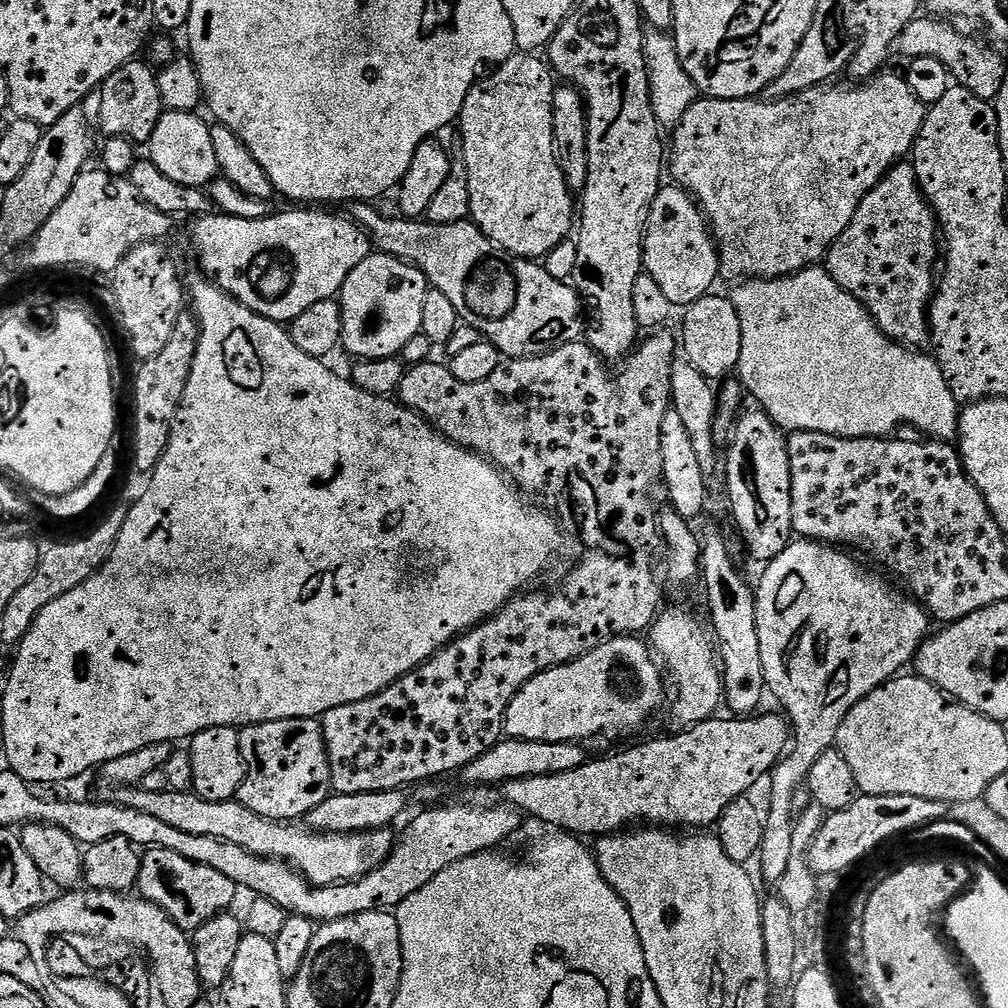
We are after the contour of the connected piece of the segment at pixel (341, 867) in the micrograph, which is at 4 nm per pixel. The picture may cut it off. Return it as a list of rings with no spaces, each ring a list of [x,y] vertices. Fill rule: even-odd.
[[[124,786],[119,792],[119,803],[142,814],[159,818],[166,822],[166,826],[174,826],[186,834],[222,838],[226,842],[234,842],[234,846],[242,846],[242,850],[250,850],[250,854],[255,856],[282,860],[317,886],[359,880],[375,868],[381,868],[394,847],[394,836],[391,836],[393,833],[387,828],[354,834],[314,832],[303,827],[300,829],[300,826],[293,826],[288,822],[273,822],[262,818],[236,798],[226,802],[206,802],[193,791],[151,792],[139,786]]]

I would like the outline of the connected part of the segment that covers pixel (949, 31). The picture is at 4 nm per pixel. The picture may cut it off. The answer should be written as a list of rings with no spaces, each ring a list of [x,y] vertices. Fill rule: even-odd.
[[[928,18],[932,20],[917,19],[906,28],[898,41],[899,51],[904,51],[908,58],[929,56],[938,58],[952,71],[952,79],[957,85],[983,100],[995,101],[996,95],[1002,90],[1002,82],[1006,79],[1004,60],[992,48],[987,48],[980,40],[967,36],[955,28],[955,23],[944,18]]]

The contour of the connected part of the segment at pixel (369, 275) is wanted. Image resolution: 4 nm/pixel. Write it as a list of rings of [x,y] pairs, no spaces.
[[[376,252],[367,256],[354,270],[350,270],[350,278],[340,287],[338,303],[342,314],[342,348],[356,360],[385,360],[391,356],[399,357],[403,348],[415,335],[421,333],[422,305],[426,303],[426,294],[430,291],[428,279],[420,268],[396,256],[388,256],[385,252]]]

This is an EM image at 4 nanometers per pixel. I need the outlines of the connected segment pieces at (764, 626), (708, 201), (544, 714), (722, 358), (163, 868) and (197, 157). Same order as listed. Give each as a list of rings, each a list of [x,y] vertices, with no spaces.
[[[794,540],[778,558],[769,561],[754,590],[765,687],[784,708],[793,742],[768,780],[770,808],[765,813],[763,842],[756,864],[760,866],[763,880],[771,886],[779,884],[790,861],[796,819],[792,804],[794,794],[803,789],[818,758],[835,747],[846,714],[874,689],[899,675],[905,669],[903,667],[915,659],[917,650],[930,634],[930,617],[919,601],[904,596],[849,556],[849,553],[821,541]]]
[[[877,75],[875,78],[869,79],[867,82],[856,82],[853,88],[832,88],[836,86],[821,86],[811,88],[805,92],[799,92],[793,96],[783,96],[780,100],[771,98],[749,98],[747,100],[713,100],[711,98],[698,98],[690,106],[690,110],[686,110],[686,114],[682,118],[682,122],[677,124],[674,129],[676,137],[670,140],[670,168],[672,164],[672,172],[676,175],[675,183],[683,188],[685,192],[691,194],[696,203],[700,205],[701,212],[704,213],[711,229],[712,235],[718,245],[720,254],[720,270],[725,277],[740,276],[736,278],[759,278],[761,280],[777,280],[779,276],[793,276],[795,272],[800,272],[804,268],[811,268],[819,265],[821,261],[827,257],[829,248],[832,243],[840,237],[846,230],[846,226],[850,226],[850,222],[854,218],[854,214],[858,210],[858,206],[862,202],[862,198],[866,198],[866,194],[870,194],[870,190],[874,190],[874,186],[878,186],[884,180],[885,174],[893,168],[895,164],[901,163],[911,153],[912,147],[916,145],[918,134],[922,130],[924,120],[928,116],[929,105],[922,103],[918,98],[918,94],[908,85],[907,79],[903,75],[900,76],[884,76]]]
[[[639,635],[613,636],[577,660],[530,678],[506,710],[504,736],[530,742],[589,742],[603,732],[628,736],[638,731],[666,704],[665,673],[653,649],[640,640]]]
[[[709,294],[698,298],[698,302],[689,304],[683,309],[683,355],[711,382],[720,382],[731,377],[740,367],[742,354],[742,322],[738,318],[738,310],[727,295],[716,295]]]
[[[149,848],[143,853],[138,892],[144,899],[166,910],[178,927],[185,930],[201,928],[214,917],[227,913],[238,895],[236,884],[230,882],[226,874],[218,874],[218,870],[210,870],[210,866],[190,862],[190,858],[182,858],[182,854],[174,854],[174,850],[165,848]]]
[[[165,111],[158,126],[154,126],[154,134],[148,139],[146,151],[152,164],[158,166],[166,178],[182,186],[204,188],[217,179],[220,170],[209,121],[204,121],[196,112]]]

